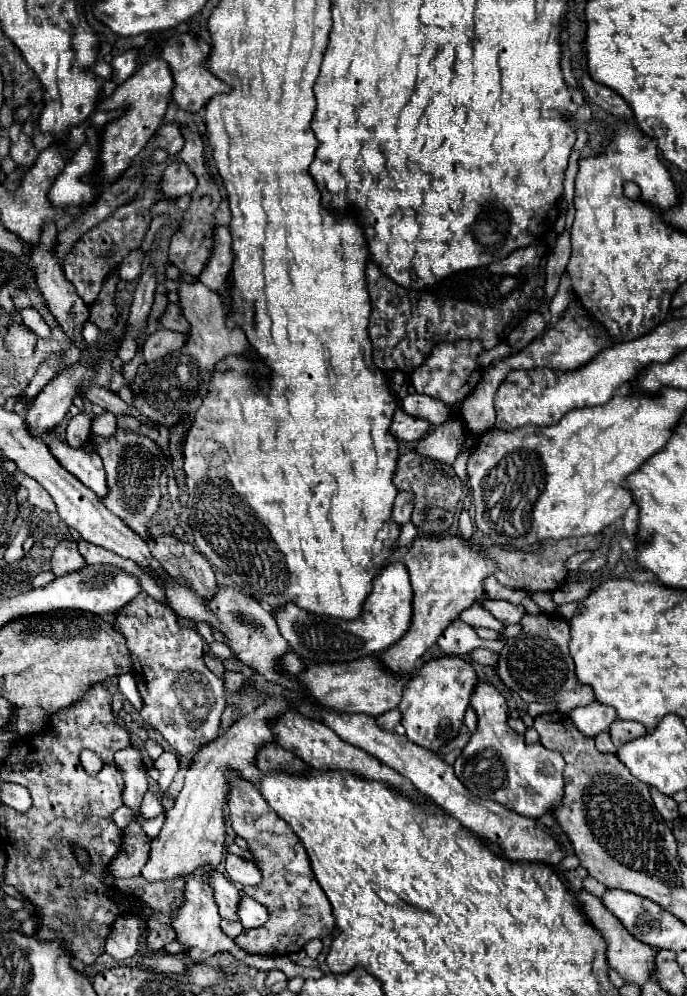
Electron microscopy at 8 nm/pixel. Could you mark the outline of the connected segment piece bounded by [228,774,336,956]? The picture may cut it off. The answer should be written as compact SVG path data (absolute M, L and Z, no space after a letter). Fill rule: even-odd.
M230 774L228 810L234 832L248 842L250 852L254 854L262 870L262 882L258 886L246 886L242 892L258 900L268 910L266 924L262 924L260 928L244 930L234 942L248 954L290 956L294 952L300 952L308 940L322 940L324 936L328 936L336 926L330 902L326 894L322 894L322 888L318 886L310 868L308 854L292 828L274 810L270 810L258 788L242 780L238 774Z

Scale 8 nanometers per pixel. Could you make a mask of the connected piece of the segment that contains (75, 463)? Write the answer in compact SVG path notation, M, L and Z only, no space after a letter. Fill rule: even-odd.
M54 432L48 434L50 436L50 452L54 454L54 458L66 466L66 470L70 474L74 474L78 480L82 480L90 490L96 492L98 498L104 498L108 494L108 486L106 486L106 472L102 466L102 458L98 454L90 454L84 448L70 448L66 442L58 440Z

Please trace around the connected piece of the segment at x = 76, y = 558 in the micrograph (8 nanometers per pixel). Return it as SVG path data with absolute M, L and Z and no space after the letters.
M72 540L58 542L58 546L54 548L54 554L52 554L52 572L56 576L74 572L74 570L82 568L82 564L86 564L86 562L78 552L78 544L76 542L72 542Z

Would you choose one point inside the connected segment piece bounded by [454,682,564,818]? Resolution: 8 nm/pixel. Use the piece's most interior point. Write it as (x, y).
(496, 761)

